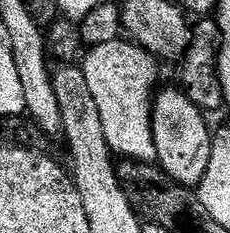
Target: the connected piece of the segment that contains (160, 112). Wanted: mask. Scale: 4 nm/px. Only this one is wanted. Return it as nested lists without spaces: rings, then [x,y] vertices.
[[[174,87],[158,90],[153,101],[156,162],[172,182],[193,189],[200,185],[207,173],[214,132],[205,120],[206,112],[184,90]]]

